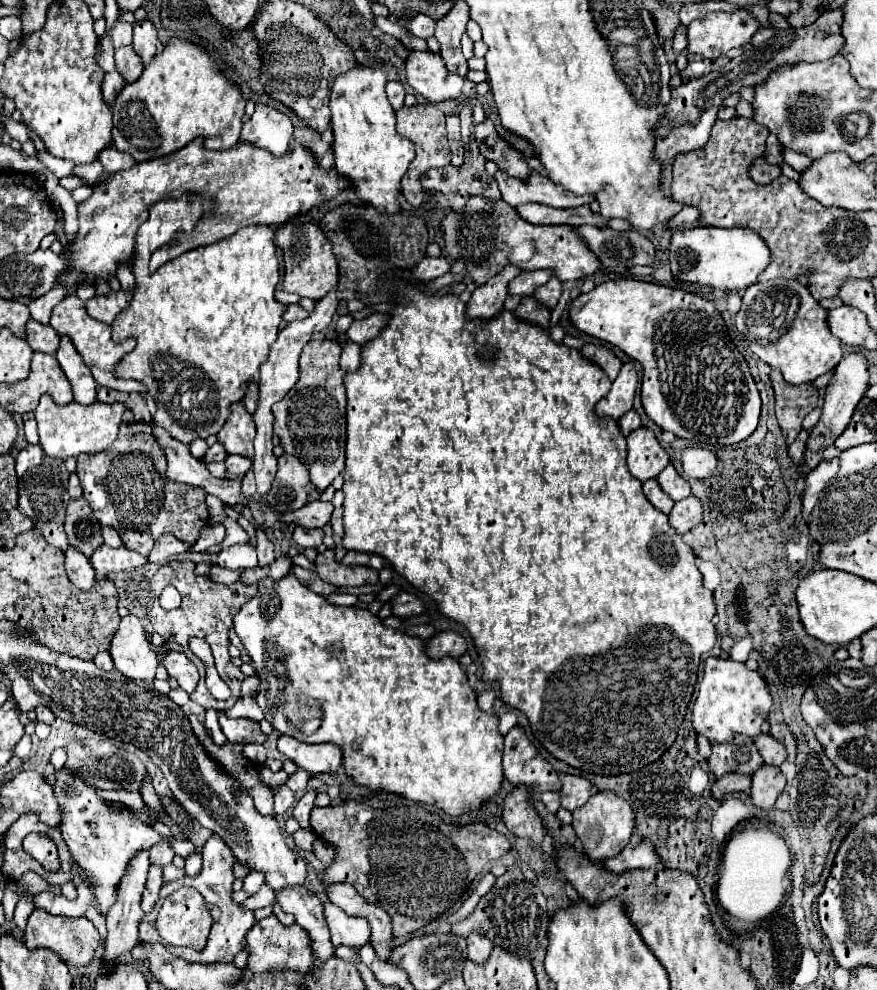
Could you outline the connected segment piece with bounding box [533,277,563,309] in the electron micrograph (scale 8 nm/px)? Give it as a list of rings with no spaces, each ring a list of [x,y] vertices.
[[[551,279],[551,283],[547,283],[547,285],[543,285],[543,287],[539,287],[533,295],[539,299],[539,301],[543,301],[547,307],[555,307],[557,305],[557,301],[559,301],[559,297],[561,297],[561,293],[563,293],[563,283],[559,281],[559,279]]]

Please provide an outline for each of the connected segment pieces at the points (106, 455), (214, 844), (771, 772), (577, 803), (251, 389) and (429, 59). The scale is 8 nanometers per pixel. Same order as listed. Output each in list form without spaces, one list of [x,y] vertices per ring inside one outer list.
[[[123,423],[119,437],[107,451],[99,455],[79,455],[77,475],[81,479],[83,497],[99,523],[115,527],[123,545],[145,557],[159,535],[171,533],[193,545],[199,537],[199,529],[209,523],[205,489],[171,483],[165,477],[165,451],[159,447],[153,433],[143,431],[141,423]]]
[[[211,835],[203,847],[201,873],[197,877],[183,877],[183,879],[177,879],[177,881],[163,885],[159,902],[155,908],[160,908],[169,893],[173,893],[175,889],[185,885],[185,887],[195,887],[203,895],[203,899],[205,899],[205,903],[213,915],[213,927],[211,927],[211,933],[207,937],[205,949],[197,951],[191,947],[171,947],[173,955],[179,955],[181,959],[187,959],[193,963],[219,963],[219,961],[227,963],[227,961],[233,961],[241,949],[245,949],[245,945],[247,945],[245,935],[257,923],[257,919],[255,919],[255,913],[251,909],[241,909],[241,903],[233,901],[233,881],[235,881],[233,865],[235,865],[235,855],[231,855],[231,849],[227,847],[227,843],[223,843],[223,839],[219,839],[219,835]]]
[[[763,765],[759,771],[753,773],[751,799],[757,807],[769,809],[775,805],[775,799],[783,791],[785,785],[787,785],[787,777],[781,773],[779,767]]]
[[[561,773],[561,805],[569,811],[583,807],[587,803],[587,799],[591,797],[591,781],[587,781],[585,777],[579,775],[569,775],[569,773]]]
[[[249,383],[249,387],[247,387],[247,395],[243,397],[243,405],[247,407],[249,413],[255,411],[255,405],[257,405],[257,385],[255,385],[255,383]]]
[[[411,51],[405,59],[407,83],[429,101],[445,101],[461,95],[463,77],[449,73],[441,55]]]

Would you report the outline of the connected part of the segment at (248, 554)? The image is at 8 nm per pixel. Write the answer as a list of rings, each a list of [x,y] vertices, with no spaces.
[[[231,545],[217,553],[215,565],[223,569],[249,569],[257,565],[257,553],[249,545]]]

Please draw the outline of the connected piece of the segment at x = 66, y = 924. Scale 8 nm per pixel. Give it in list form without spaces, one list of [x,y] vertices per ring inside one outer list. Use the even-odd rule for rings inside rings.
[[[35,909],[29,915],[27,929],[25,929],[25,945],[29,949],[35,949],[35,947],[53,949],[65,963],[73,963],[73,965],[87,965],[93,959],[95,949],[99,947],[99,941],[101,941],[101,937],[99,937],[97,929],[85,917],[79,917],[79,919],[59,917],[59,915],[41,911],[41,909]]]

